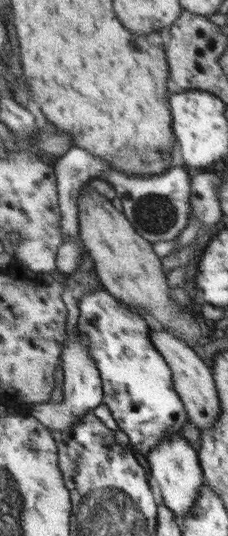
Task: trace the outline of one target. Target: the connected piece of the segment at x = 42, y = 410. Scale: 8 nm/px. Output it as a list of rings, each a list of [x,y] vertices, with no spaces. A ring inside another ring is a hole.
[[[78,329],[73,331],[67,337],[66,349],[62,351],[60,359],[62,365],[63,382],[62,382],[62,400],[58,404],[50,405],[46,403],[33,403],[30,407],[30,416],[37,419],[44,427],[49,427],[51,431],[58,431],[70,427],[70,424],[77,422],[79,417],[86,412],[94,410],[102,402],[103,391],[101,388],[101,377],[96,371],[92,357],[86,351],[86,345],[82,343],[81,333]]]

